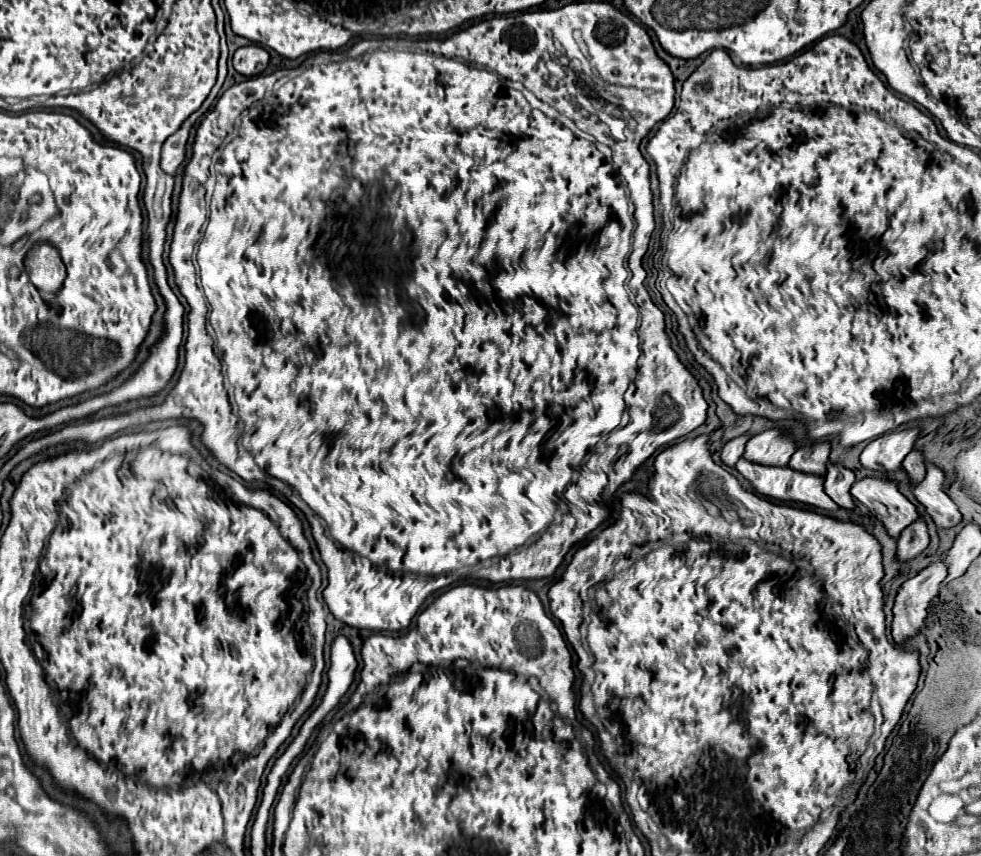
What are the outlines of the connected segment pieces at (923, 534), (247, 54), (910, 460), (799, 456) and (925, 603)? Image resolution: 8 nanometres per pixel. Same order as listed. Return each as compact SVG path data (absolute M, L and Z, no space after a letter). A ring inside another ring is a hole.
M918 519L914 525L910 525L910 529L902 531L902 537L898 539L898 549L896 549L896 557L900 563L906 563L914 557L918 557L930 543L928 531L926 531L926 523L924 519Z
M246 45L234 53L232 61L234 61L234 69L240 75L252 77L252 75L258 75L266 69L268 53L260 45Z
M910 451L902 463L902 467L906 469L912 487L916 487L924 477L926 477L926 465L924 465L924 457L920 451Z
M822 441L812 447L800 447L790 459L790 469L824 477L828 469L828 455L830 455L830 443Z
M936 559L916 577L902 583L898 595L894 597L892 621L892 637L898 645L904 645L910 637L918 635L926 627L928 609L932 599L938 595L944 577L946 569L942 569L942 559Z

